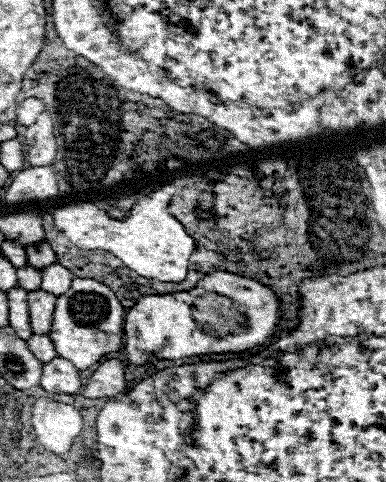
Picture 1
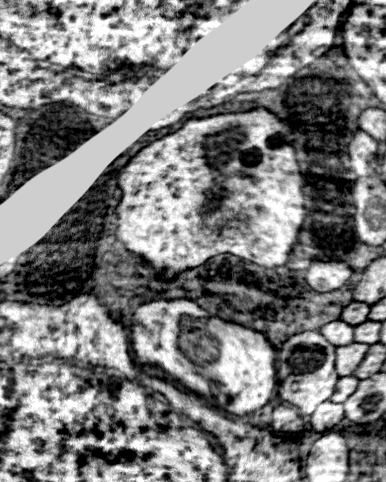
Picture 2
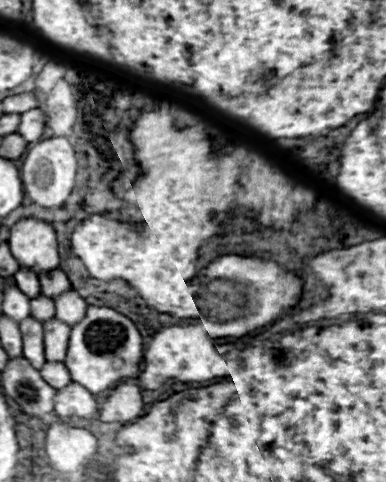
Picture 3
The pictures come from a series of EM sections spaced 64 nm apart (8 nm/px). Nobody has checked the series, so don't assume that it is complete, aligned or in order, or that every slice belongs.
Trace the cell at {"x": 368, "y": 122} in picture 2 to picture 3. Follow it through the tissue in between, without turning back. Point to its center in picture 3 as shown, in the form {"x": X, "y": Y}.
{"x": 49, "y": 76}

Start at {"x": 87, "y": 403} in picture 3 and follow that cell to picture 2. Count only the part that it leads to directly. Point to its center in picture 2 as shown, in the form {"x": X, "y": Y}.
{"x": 324, "y": 417}

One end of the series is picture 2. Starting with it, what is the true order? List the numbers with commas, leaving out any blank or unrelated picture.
2, 1, 3

